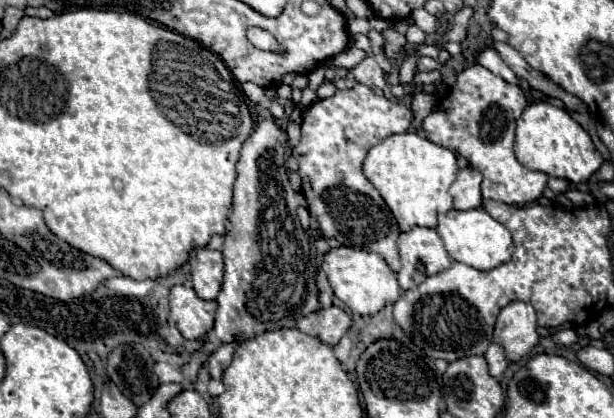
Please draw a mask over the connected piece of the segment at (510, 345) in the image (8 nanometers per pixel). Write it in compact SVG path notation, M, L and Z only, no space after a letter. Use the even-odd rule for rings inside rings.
M513 301L497 317L493 341L505 349L507 361L519 361L539 341L537 315L529 303Z

